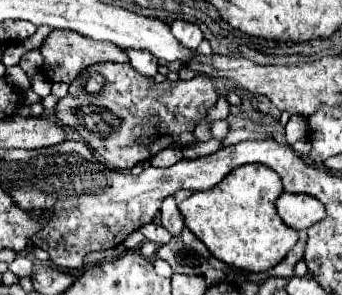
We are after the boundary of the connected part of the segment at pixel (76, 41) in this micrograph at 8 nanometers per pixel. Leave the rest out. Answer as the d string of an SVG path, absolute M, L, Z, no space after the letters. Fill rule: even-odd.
M54 29L48 35L48 39L42 43L40 51L44 55L42 73L48 77L48 81L62 81L62 83L72 83L80 71L84 71L94 63L104 63L104 61L126 63L128 61L126 51L122 51L120 47L108 45L102 41L92 41L90 37L80 37L80 33L72 33L68 29Z

